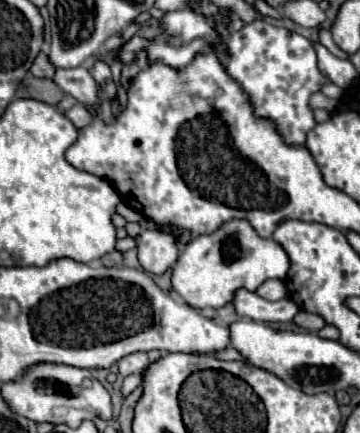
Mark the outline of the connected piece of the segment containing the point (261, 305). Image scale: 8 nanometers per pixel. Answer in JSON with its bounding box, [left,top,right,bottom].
[233,288,299,324]

